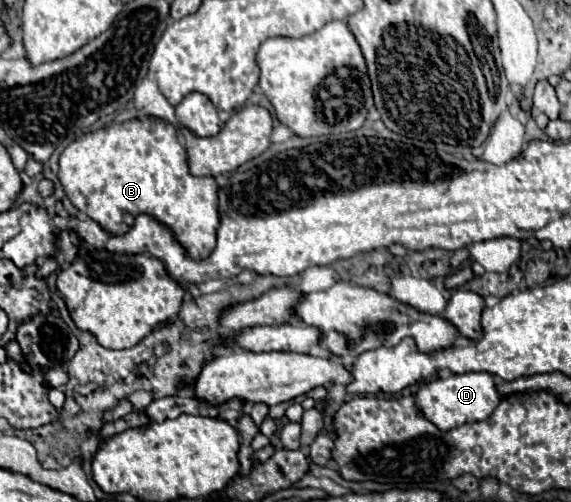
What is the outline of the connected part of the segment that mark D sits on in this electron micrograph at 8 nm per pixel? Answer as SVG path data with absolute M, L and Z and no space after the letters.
M470 372L470 374L454 374L450 378L434 378L428 384L422 384L414 394L416 408L424 418L428 418L440 430L452 430L454 426L462 426L466 422L486 420L500 402L500 394L496 390L496 380L486 372Z

